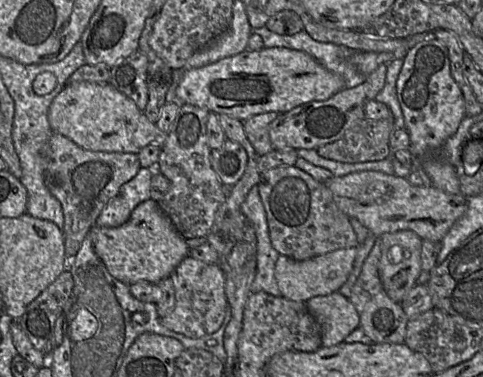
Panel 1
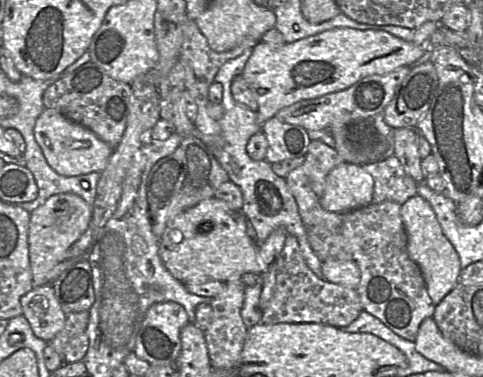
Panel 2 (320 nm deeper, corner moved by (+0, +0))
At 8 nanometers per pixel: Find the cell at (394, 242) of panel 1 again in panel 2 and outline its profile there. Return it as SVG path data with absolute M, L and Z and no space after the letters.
M419 194L404 202L400 213L407 234L407 253L420 267L428 294L437 305L458 284L462 270L459 255L444 235L432 206Z

